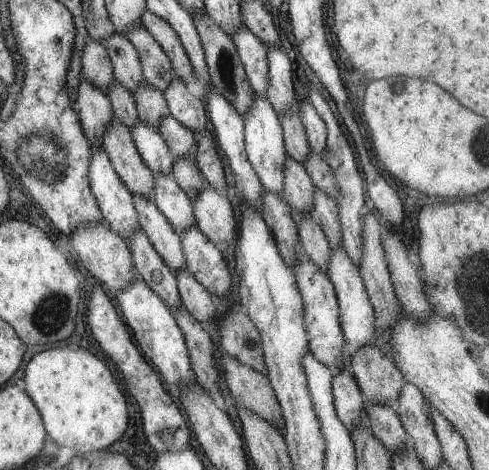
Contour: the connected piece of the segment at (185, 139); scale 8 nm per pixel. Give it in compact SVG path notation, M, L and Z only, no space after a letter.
M164 115L157 130L165 139L166 145L176 160L186 157L190 151L195 150L194 132L184 125L180 125L172 115Z

